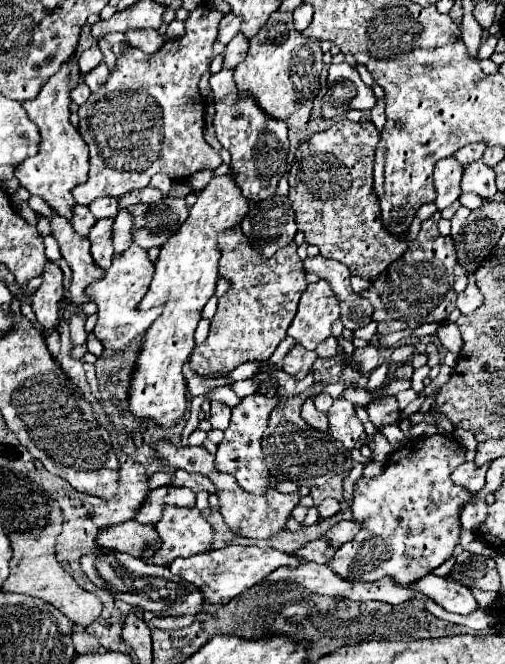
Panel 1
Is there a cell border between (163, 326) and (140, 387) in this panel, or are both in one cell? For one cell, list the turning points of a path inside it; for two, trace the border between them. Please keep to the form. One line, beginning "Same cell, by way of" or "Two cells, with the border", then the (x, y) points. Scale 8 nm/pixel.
Same cell, by way of (140, 383)

